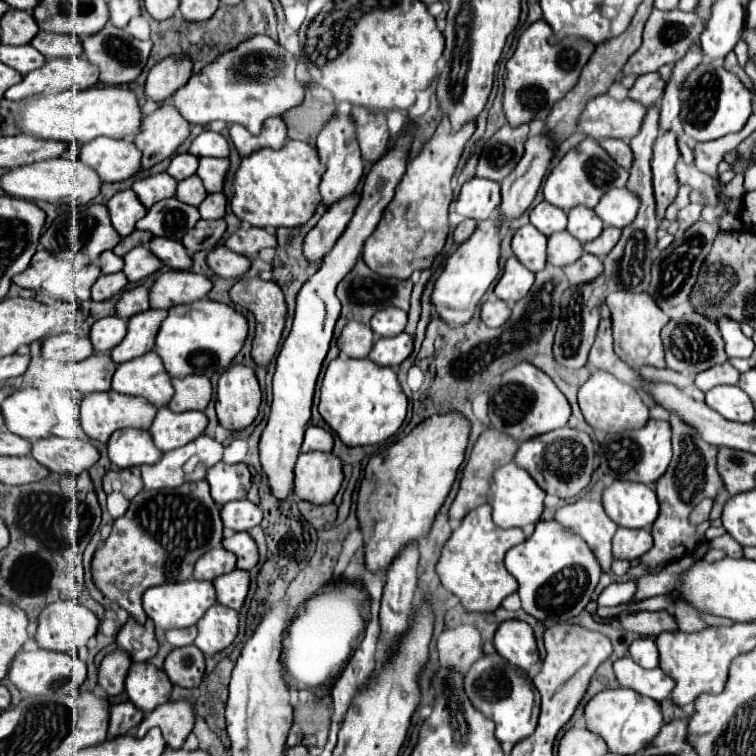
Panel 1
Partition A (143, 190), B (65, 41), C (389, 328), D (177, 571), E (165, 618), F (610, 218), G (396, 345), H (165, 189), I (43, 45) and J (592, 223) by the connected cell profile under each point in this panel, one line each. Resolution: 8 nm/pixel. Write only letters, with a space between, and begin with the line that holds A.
A H
B I
C
D
E
F
G
J

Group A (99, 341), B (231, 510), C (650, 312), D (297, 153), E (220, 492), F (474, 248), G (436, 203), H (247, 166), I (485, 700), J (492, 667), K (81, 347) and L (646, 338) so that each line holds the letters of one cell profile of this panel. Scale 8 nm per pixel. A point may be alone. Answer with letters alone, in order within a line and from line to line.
A
B
C L
D H
E
F
G
I J
K

